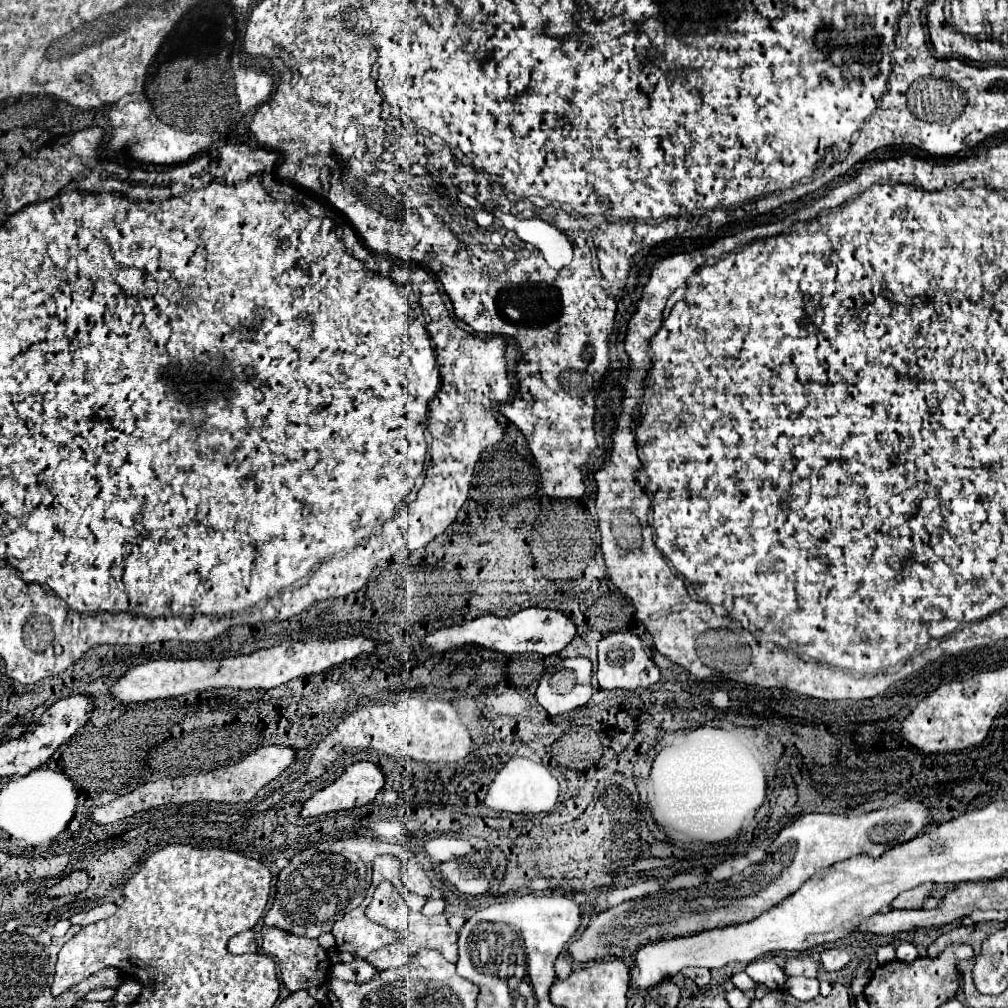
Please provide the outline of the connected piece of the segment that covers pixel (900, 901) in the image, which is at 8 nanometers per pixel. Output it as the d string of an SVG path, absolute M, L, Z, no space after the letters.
M921 884L909 892L901 892L893 900L893 908L923 908L927 896L929 896L929 886Z

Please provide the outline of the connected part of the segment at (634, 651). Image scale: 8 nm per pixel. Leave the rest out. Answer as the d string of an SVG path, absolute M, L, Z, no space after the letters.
M611 632L599 642L599 666L597 666L597 680L601 688L615 690L615 688L647 688L659 680L659 668L655 662L645 654L641 646L641 638L631 632Z

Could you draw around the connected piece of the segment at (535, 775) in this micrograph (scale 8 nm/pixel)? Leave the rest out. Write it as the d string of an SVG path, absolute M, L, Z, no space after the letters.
M511 758L491 782L489 792L485 796L485 804L501 812L517 812L517 814L549 812L557 804L559 782L547 768L535 768L535 766L537 764L529 758Z

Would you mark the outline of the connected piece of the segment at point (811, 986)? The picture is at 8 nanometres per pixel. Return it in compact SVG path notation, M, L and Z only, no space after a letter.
M789 976L785 982L785 990L793 994L797 1000L805 1002L819 996L819 980L805 976Z

